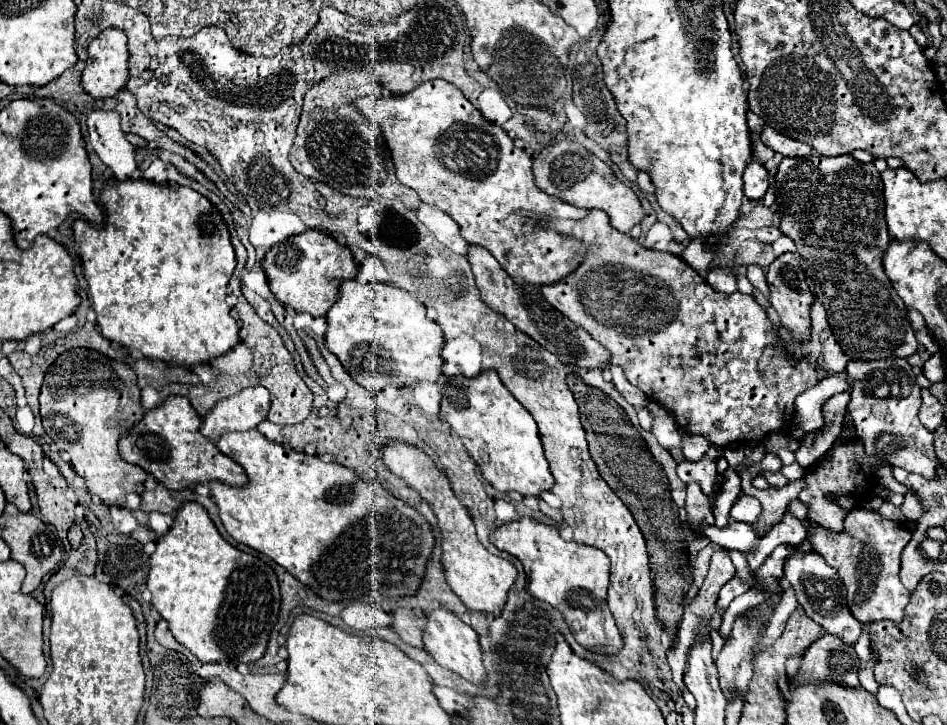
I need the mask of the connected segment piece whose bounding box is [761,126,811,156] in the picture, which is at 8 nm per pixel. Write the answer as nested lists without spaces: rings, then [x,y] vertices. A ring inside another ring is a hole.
[[[763,126],[761,142],[765,146],[769,146],[773,152],[779,152],[781,156],[807,156],[807,154],[811,154],[811,146],[807,146],[807,144],[803,144],[799,140],[787,138],[787,136],[775,132],[769,126]]]

